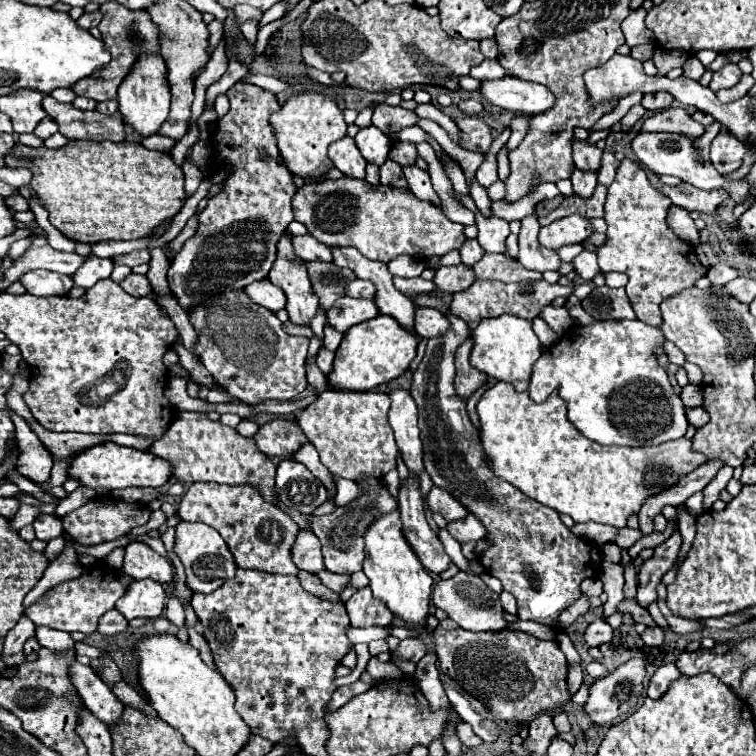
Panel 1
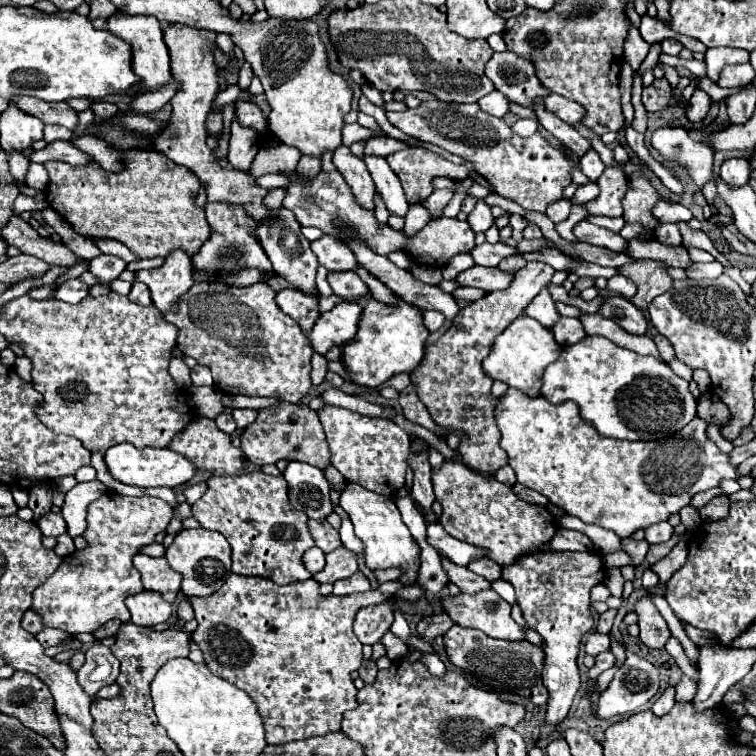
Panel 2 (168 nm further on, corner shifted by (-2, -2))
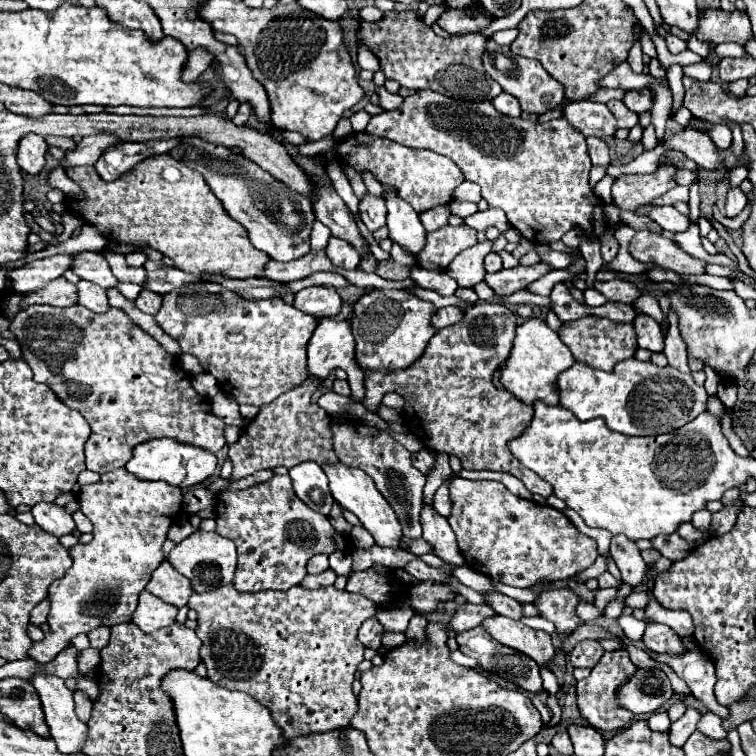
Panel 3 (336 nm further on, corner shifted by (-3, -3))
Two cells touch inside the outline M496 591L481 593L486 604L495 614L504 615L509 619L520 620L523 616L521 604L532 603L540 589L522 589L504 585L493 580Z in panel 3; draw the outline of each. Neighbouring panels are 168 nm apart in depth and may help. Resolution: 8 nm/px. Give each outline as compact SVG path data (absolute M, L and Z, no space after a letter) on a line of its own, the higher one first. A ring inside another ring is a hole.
M493 580L493 584L496 588L496 591L504 595L508 595L508 597L516 599L521 604L534 602L536 595L540 593L540 589L522 589L520 587L516 588L512 587L511 585L504 585L503 583L500 583L495 580Z
M490 591L481 593L486 604L495 612L495 614L504 615L509 619L520 620L523 616L521 603L508 595L499 593L498 591Z

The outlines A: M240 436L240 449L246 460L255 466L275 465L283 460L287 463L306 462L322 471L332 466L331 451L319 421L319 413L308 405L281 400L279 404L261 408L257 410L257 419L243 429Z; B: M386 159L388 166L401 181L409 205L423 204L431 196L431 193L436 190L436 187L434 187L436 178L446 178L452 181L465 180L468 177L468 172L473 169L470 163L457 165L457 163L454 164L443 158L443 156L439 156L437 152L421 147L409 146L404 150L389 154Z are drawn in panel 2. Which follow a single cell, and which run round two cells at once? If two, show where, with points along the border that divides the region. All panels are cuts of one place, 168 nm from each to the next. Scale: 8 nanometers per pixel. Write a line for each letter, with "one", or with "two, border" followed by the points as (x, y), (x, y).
A: one
B: one

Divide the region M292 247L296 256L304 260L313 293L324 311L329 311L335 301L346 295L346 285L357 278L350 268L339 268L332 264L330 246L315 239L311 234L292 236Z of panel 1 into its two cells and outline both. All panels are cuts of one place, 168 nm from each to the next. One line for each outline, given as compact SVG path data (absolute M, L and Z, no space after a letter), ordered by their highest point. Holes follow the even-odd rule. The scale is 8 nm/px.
M311 234L292 236L292 247L296 256L304 262L322 261L332 263L330 246L315 239Z
M304 262L313 293L319 299L319 305L324 311L329 311L335 301L346 295L346 285L357 278L350 268L339 268L330 262Z

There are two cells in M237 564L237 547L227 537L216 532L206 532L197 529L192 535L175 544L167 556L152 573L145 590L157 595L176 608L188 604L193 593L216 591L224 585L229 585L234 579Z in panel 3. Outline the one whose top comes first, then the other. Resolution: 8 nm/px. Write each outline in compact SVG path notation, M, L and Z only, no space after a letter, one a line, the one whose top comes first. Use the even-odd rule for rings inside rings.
M197 529L178 545L175 544L167 560L178 573L189 579L195 593L206 593L216 591L233 581L237 564L237 547L230 539L216 532Z
M168 560L162 561L153 571L145 590L176 608L187 605L195 593L189 579L178 573Z

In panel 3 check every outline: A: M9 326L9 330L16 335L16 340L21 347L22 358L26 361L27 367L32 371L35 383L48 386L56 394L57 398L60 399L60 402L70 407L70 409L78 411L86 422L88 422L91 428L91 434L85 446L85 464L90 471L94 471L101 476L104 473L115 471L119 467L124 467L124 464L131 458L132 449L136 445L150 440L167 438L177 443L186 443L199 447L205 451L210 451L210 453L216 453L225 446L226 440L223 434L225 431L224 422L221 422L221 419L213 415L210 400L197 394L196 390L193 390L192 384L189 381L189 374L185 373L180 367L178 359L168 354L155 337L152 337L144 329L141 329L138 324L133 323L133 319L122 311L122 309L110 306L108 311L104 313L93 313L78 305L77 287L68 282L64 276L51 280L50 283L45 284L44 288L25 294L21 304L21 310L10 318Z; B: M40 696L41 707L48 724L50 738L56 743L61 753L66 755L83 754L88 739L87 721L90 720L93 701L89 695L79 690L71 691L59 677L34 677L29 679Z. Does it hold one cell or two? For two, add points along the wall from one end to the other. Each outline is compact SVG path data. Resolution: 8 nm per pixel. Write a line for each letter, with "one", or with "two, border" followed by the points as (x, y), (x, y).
A: two, border (76, 304), (53, 306), (45, 303), (32, 303), (21, 309)
B: two, border (73, 691), (72, 700), (75, 714), (86, 723)

